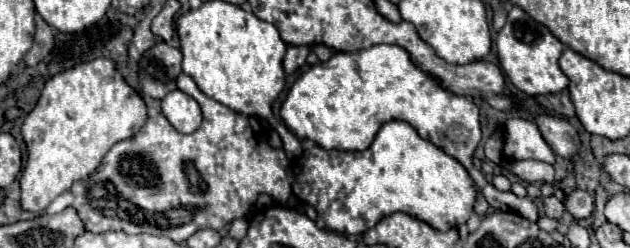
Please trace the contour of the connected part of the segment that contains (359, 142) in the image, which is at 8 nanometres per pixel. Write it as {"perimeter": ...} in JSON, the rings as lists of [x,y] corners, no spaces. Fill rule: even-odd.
{"perimeter":[[[376,44],[368,50],[336,52],[330,60],[318,62],[316,66],[310,66],[290,86],[284,102],[280,104],[280,118],[286,124],[286,128],[292,134],[296,134],[298,138],[312,140],[314,144],[322,146],[324,150],[344,150],[344,152],[366,150],[372,144],[372,140],[374,140],[374,136],[382,124],[386,124],[390,120],[404,120],[410,126],[414,126],[414,130],[420,134],[420,138],[432,142],[434,146],[438,146],[440,150],[444,150],[446,154],[456,158],[468,170],[468,174],[472,176],[476,186],[482,188],[482,192],[484,192],[484,196],[492,208],[518,212],[532,222],[538,220],[538,206],[532,202],[532,198],[528,198],[528,196],[518,198],[512,192],[498,192],[492,184],[488,184],[484,180],[482,172],[478,172],[472,166],[472,154],[480,142],[480,120],[478,120],[476,104],[468,98],[462,98],[462,96],[456,96],[456,94],[442,90],[442,86],[438,86],[438,80],[430,78],[428,74],[422,74],[422,70],[418,70],[410,62],[410,56],[400,46]]]}

